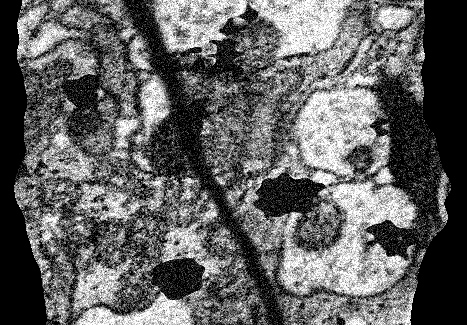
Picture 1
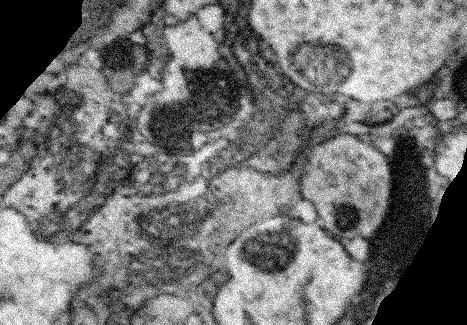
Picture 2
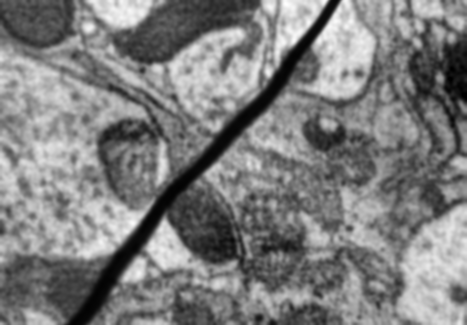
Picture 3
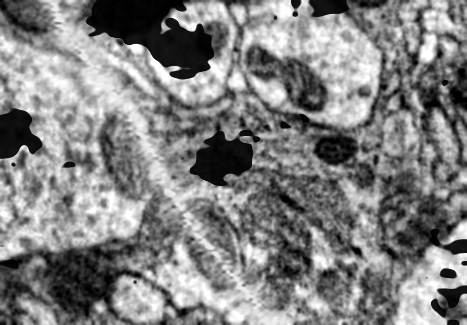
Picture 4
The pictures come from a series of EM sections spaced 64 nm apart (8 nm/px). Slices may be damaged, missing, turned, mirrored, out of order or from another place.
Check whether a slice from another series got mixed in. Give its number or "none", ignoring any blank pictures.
none

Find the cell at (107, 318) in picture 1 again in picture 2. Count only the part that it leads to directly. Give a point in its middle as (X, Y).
(7, 297)

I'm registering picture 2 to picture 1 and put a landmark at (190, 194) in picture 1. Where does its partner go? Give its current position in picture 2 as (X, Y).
(163, 174)

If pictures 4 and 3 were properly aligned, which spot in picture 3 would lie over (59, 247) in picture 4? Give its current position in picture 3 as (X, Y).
(66, 262)

